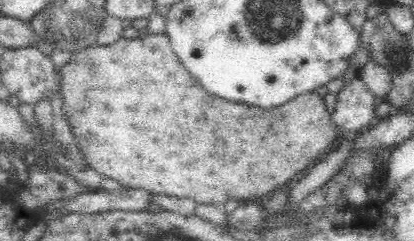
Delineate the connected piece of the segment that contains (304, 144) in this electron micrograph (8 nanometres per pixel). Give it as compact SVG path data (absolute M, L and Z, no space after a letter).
M150 33L143 38L130 39L121 37L106 46L95 44L79 48L73 61L63 68L63 78L65 108L75 106L75 102L87 94L93 96L87 108L71 120L88 168L117 180L126 188L192 198L197 205L224 204L228 200L241 204L254 198L268 198L271 192L283 188L295 176L311 168L315 160L334 148L342 137L317 91L304 92L281 108L271 110L209 96L177 62L166 34Z

